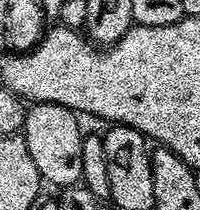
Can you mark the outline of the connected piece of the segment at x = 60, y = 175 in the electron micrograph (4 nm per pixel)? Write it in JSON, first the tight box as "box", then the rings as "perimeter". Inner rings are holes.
{"box":[23,103,83,189],"perimeter":[[[35,103],[26,110],[23,134],[27,149],[35,160],[35,169],[39,169],[42,180],[46,184],[54,183],[57,189],[72,187],[82,182],[83,129],[80,121],[82,122],[78,112],[54,103]]]}

